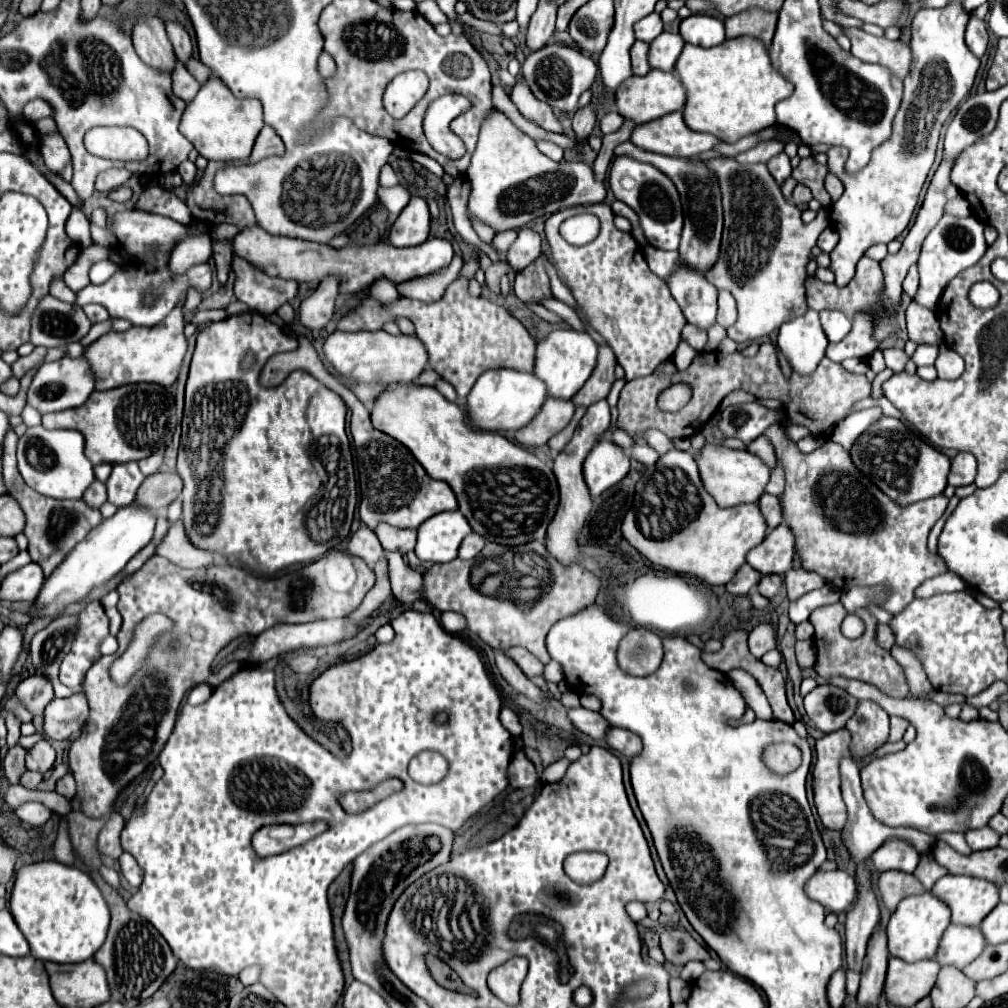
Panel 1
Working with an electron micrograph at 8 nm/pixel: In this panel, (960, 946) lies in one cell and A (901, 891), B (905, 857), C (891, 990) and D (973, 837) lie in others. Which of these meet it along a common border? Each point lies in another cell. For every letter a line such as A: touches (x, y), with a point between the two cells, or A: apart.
A: apart
B: apart
C: touches (938, 961)
D: apart

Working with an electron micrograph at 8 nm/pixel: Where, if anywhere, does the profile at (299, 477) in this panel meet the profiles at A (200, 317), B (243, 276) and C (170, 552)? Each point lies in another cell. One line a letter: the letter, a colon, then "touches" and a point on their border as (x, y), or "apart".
A: touches (213, 322)
B: touches (258, 311)
C: touches (196, 545)

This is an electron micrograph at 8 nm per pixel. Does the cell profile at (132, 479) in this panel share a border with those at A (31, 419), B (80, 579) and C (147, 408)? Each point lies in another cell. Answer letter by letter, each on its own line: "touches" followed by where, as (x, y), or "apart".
A: apart
B: touches (126, 505)
C: touches (125, 462)

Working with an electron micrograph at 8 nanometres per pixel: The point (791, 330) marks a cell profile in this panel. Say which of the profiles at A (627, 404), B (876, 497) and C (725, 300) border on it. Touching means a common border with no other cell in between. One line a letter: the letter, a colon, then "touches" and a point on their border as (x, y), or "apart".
A: touches (812, 371)
B: apart
C: apart

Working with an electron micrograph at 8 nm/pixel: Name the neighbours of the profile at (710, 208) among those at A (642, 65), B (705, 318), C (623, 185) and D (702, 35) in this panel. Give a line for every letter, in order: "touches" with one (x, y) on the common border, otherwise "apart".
A: apart
B: touches (691, 268)
C: touches (650, 164)
D: apart

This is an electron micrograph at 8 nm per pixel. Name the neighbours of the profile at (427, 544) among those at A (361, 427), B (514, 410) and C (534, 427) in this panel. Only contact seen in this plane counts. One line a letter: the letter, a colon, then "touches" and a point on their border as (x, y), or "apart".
A: touches (439, 512)
B: apart
C: apart

